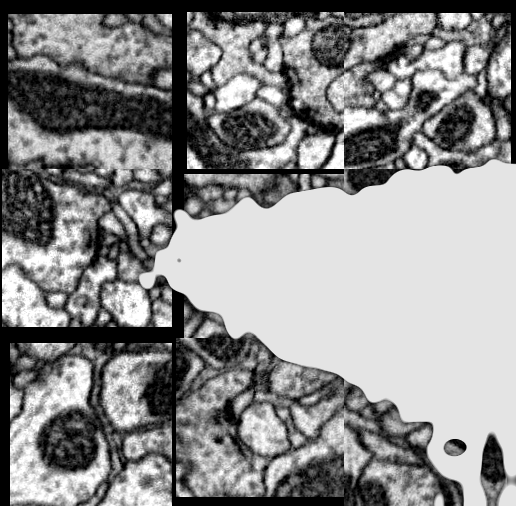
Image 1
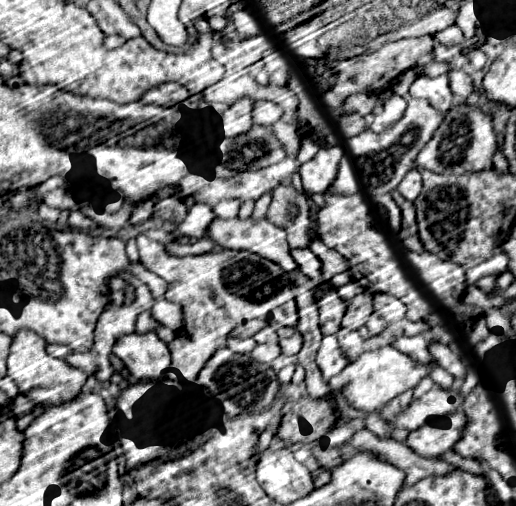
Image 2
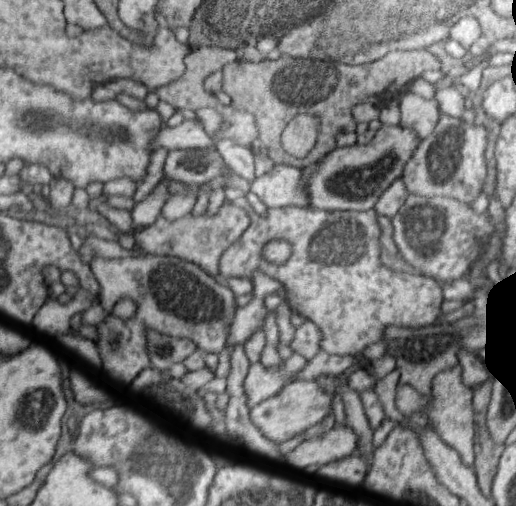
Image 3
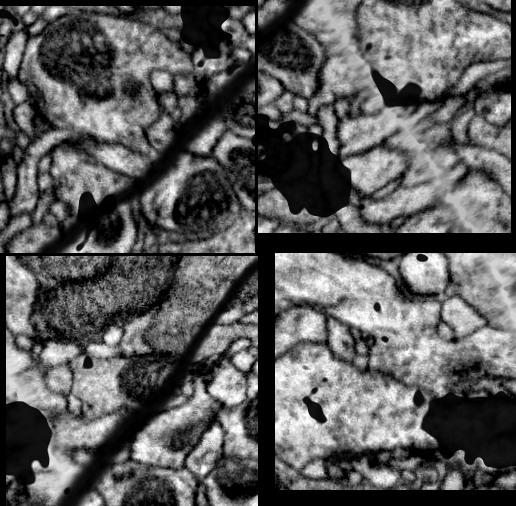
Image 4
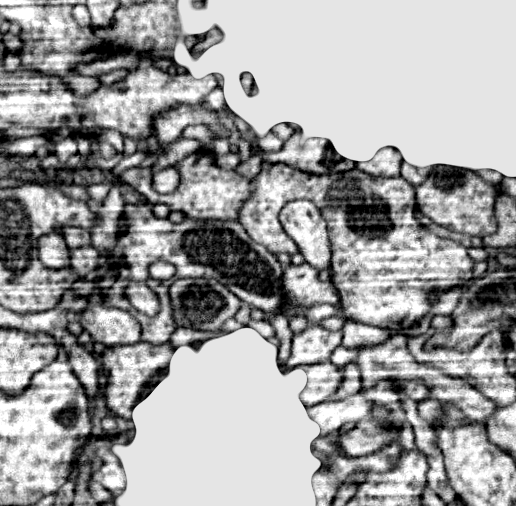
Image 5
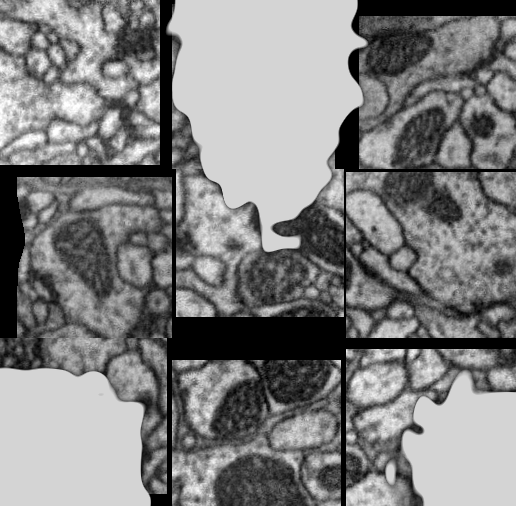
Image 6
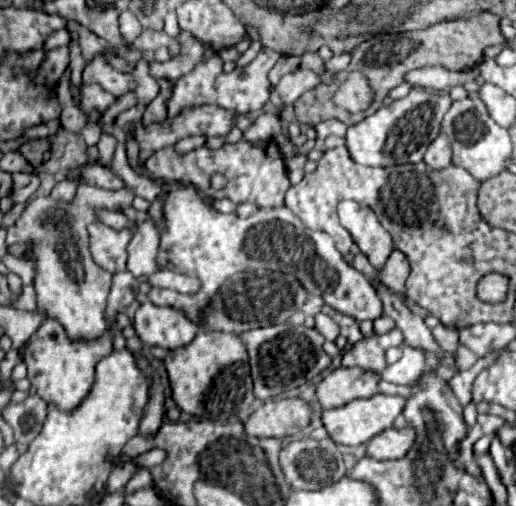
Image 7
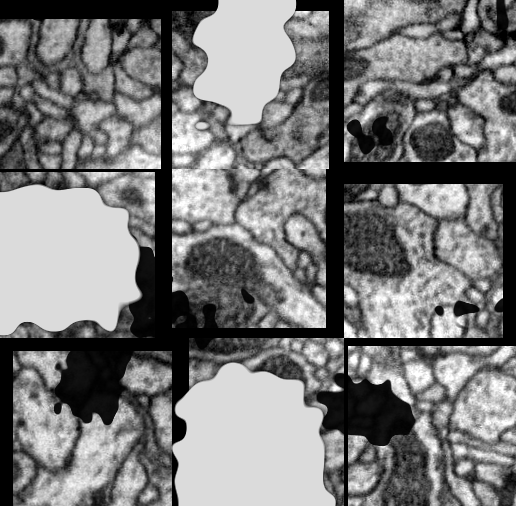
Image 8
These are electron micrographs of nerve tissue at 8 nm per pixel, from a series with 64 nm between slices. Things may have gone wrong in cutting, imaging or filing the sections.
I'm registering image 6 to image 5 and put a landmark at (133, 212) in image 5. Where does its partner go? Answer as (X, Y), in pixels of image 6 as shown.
(200, 189)

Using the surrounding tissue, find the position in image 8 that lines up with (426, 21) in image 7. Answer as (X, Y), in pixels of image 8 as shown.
(385, 37)

